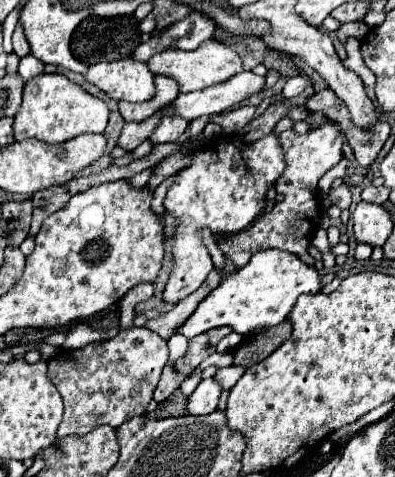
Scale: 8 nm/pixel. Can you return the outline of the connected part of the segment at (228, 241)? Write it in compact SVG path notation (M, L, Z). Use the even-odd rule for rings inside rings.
M327 121L323 127L309 129L305 135L297 135L293 131L279 133L279 143L285 155L285 171L277 179L275 189L283 194L283 199L275 203L275 207L263 213L247 231L239 235L219 235L217 245L223 251L225 259L229 259L237 269L241 269L255 251L261 249L283 249L299 255L305 263L315 263L313 257L307 253L311 243L311 235L319 229L319 219L323 215L321 193L319 193L319 179L325 171L335 167L343 157L343 135L335 129L333 121ZM313 221L313 227L311 227Z

